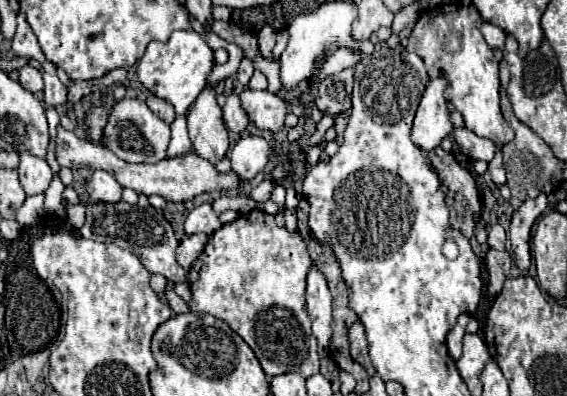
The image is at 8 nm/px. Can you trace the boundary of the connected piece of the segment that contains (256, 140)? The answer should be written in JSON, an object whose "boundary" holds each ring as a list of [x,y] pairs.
{"boundary":[[[258,134],[242,136],[236,146],[232,148],[232,170],[240,176],[242,182],[252,180],[258,172],[264,170],[272,156],[272,148],[266,138]]]}

